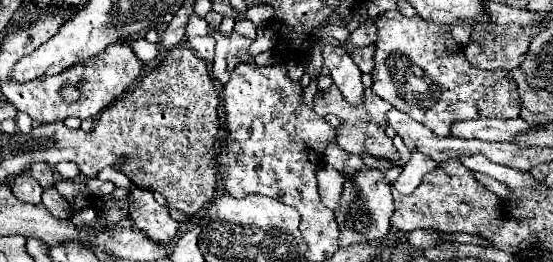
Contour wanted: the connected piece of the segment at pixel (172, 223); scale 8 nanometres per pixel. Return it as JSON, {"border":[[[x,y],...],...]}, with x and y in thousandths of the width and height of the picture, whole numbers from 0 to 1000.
{"border":[[[242,718],[231,748],[235,771],[235,832],[242,863],[275,924],[304,931],[315,916],[325,855],[304,817],[304,794],[286,779],[271,725]]]}

